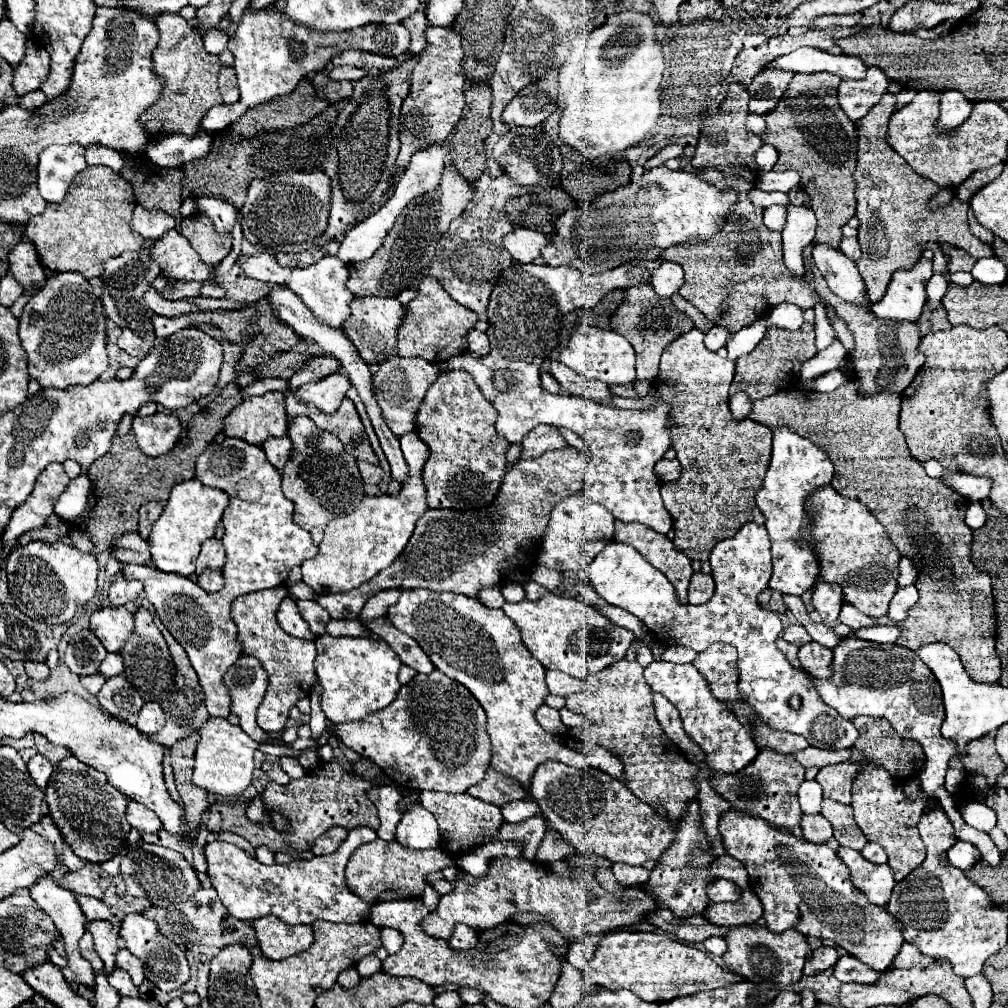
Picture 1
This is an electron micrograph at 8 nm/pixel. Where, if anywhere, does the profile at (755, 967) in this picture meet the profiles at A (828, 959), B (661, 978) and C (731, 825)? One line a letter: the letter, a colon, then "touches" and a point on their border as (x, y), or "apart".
A: touches (804, 962)
B: touches (738, 974)
C: touches (785, 930)

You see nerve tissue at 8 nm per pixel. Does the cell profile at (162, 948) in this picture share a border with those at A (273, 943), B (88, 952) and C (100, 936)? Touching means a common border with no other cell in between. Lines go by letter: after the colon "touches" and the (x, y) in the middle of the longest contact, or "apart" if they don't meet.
A: apart
B: apart
C: touches (119, 935)

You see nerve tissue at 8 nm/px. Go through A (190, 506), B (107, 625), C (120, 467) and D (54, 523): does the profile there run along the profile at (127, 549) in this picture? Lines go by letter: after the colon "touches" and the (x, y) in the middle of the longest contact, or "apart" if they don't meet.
A: touches (149, 552)
B: apart
C: touches (119, 536)
D: apart

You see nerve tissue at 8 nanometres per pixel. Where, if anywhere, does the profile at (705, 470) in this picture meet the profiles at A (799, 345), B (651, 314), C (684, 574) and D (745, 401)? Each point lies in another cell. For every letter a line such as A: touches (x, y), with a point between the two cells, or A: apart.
A: touches (732, 378)
B: touches (665, 348)
C: touches (680, 551)
D: touches (731, 413)

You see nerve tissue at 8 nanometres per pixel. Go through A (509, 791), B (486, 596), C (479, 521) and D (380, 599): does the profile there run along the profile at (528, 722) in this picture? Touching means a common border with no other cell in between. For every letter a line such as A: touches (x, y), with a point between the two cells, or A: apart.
A: touches (510, 776)
B: touches (485, 606)
C: touches (440, 591)
D: touches (395, 602)

